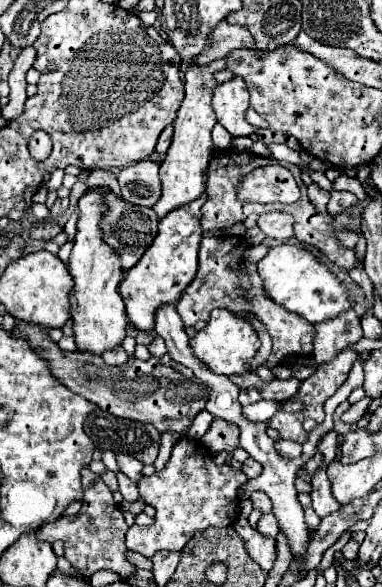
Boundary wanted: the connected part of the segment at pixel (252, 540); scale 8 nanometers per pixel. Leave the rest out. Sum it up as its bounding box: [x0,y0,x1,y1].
[233,519,277,571]

